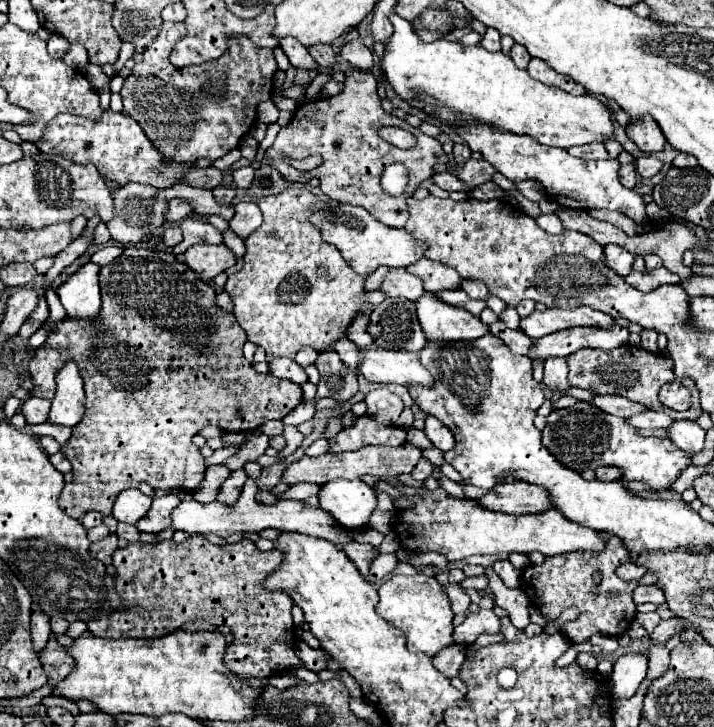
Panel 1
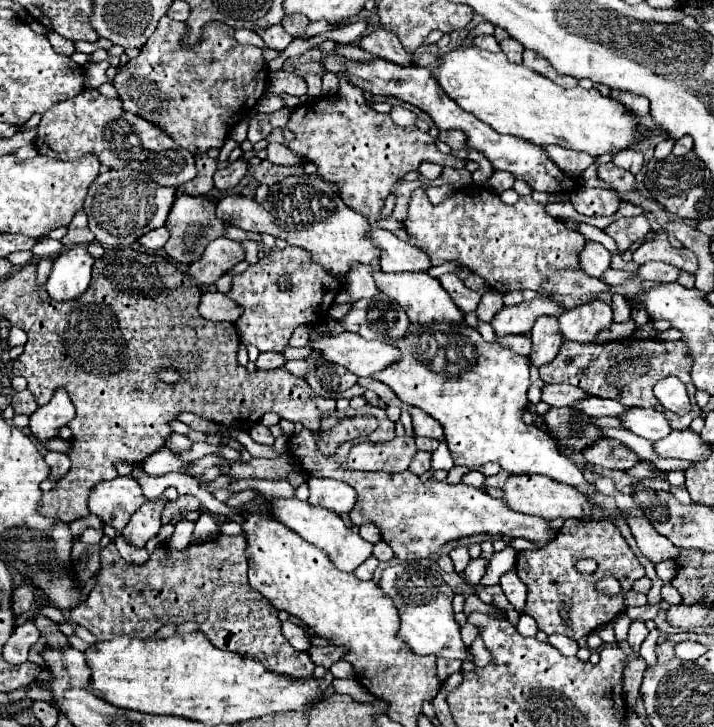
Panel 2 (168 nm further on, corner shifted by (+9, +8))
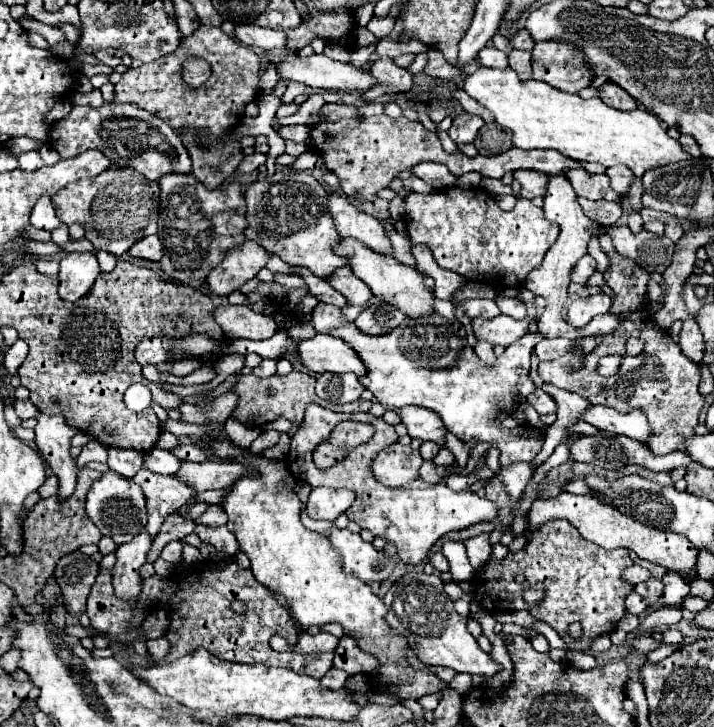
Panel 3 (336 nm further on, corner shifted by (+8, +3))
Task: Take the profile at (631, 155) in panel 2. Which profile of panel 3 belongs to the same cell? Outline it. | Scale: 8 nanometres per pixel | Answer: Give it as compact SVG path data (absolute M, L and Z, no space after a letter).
M614 165L606 169L606 175L610 177L610 185L614 191L618 193L628 193L630 181L634 181L634 173L630 173L630 169L626 169L624 165Z

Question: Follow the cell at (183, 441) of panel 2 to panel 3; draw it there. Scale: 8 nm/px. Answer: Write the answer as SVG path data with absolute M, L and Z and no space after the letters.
M162 431L160 433L160 439L158 439L158 443L156 443L156 447L160 447L160 449L174 449L178 445L178 437L176 435L172 435L172 433L168 433L168 431Z

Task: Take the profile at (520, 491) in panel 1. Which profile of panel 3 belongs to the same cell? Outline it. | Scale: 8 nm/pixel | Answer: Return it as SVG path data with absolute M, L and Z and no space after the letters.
M562 491L556 497L548 497L548 499L538 497L532 503L530 511L528 511L528 527L530 527L530 531L536 531L544 523L556 521L556 519L570 521L580 531L580 535L584 535L584 539L588 539L588 541L592 541L592 543L596 543L596 545L600 545L604 549L616 549L616 547L630 549L630 551L638 553L638 557L648 559L648 561L658 563L658 565L664 565L666 569L674 569L676 573L680 573L680 577L690 581L688 573L696 565L698 551L690 545L690 541L686 537L680 537L680 535L670 533L670 531L660 531L660 529L642 525L636 519L632 519L630 515L620 513L612 505L604 505L598 499L588 497L588 495L572 495L572 493L566 493L566 491Z

